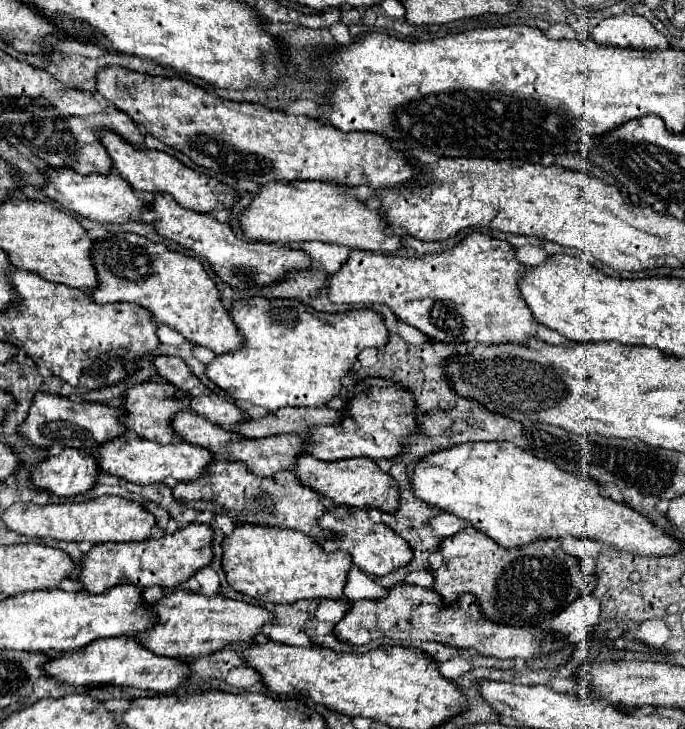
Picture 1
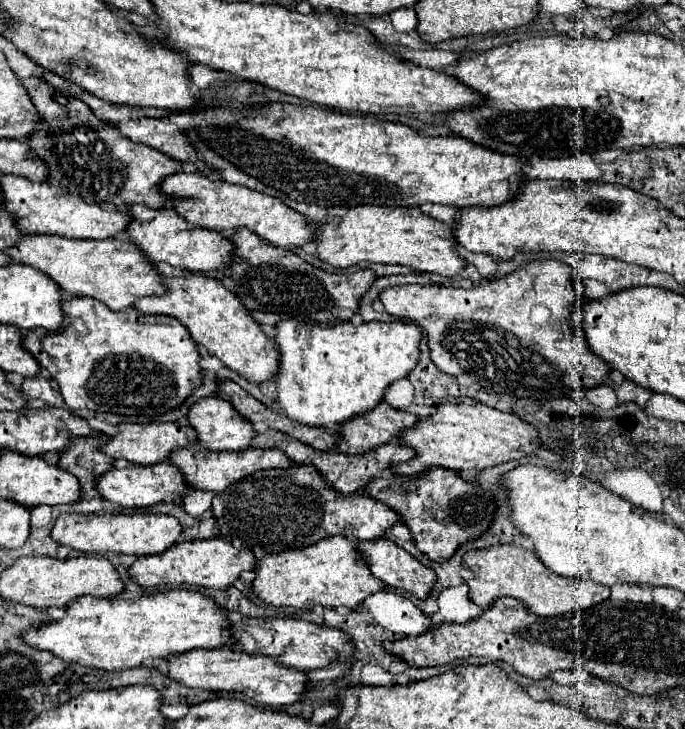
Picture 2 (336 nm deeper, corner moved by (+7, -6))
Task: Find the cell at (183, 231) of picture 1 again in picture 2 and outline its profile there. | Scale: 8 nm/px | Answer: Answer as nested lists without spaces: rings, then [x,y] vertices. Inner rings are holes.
[[[239,227],[229,241],[233,243],[229,279],[235,285],[235,295],[249,313],[271,311],[281,313],[287,319],[319,321],[329,325],[349,321],[359,309],[359,299],[375,281],[375,273],[371,269],[359,269],[353,275],[339,275],[313,267],[297,253],[265,243],[245,227]]]

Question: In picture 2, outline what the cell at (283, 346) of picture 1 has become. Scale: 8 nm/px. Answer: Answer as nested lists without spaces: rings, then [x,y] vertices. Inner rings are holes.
[[[279,321],[275,325],[275,347],[279,351],[279,369],[271,379],[277,391],[277,407],[293,421],[305,425],[339,425],[353,415],[361,415],[373,409],[383,391],[395,381],[405,377],[415,365],[419,357],[419,341],[421,329],[411,321],[391,321],[391,323],[361,323],[351,325],[349,321],[341,321],[335,325],[307,325],[301,321]]]

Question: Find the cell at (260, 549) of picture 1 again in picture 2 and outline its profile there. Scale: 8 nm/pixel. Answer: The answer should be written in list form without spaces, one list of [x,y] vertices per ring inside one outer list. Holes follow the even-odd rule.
[[[341,535],[325,537],[323,541],[317,541],[315,545],[305,549],[265,555],[261,561],[257,561],[255,575],[257,577],[251,587],[253,593],[263,603],[275,607],[313,609],[315,605],[323,605],[357,609],[365,597],[385,587],[371,575],[353,541],[343,539]]]

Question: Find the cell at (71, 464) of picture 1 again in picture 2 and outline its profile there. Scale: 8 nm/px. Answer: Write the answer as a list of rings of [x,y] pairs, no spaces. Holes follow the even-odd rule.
[[[167,461],[155,463],[155,465],[129,465],[125,469],[113,467],[97,479],[95,489],[101,495],[101,499],[123,505],[123,507],[147,507],[147,505],[161,503],[167,495],[183,497],[183,493],[189,491],[189,487],[185,485],[177,467],[173,467]]]

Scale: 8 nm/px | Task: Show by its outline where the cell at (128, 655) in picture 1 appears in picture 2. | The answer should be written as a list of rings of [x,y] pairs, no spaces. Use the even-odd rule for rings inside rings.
[[[193,649],[187,653],[169,655],[169,679],[189,687],[205,691],[241,693],[267,707],[281,707],[299,701],[299,695],[307,689],[307,675],[295,669],[285,669],[265,655],[247,655],[237,649]]]

